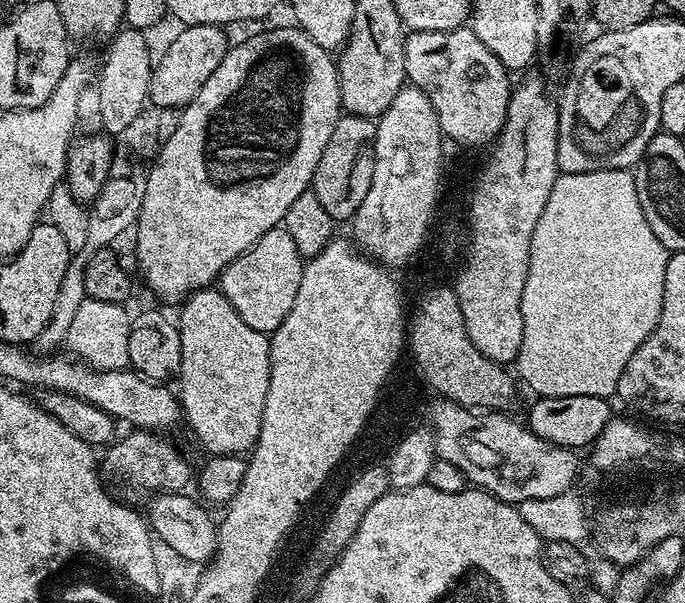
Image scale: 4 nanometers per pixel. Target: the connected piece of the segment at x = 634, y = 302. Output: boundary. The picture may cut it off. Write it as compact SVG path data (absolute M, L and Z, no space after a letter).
M629 169L594 170L586 174L570 174L565 172L556 177L554 190L546 202L546 210L542 210L542 218L538 218L538 226L534 226L534 238L530 242L530 270L526 274L526 286L522 290L522 346L518 358L514 361L515 371L520 371L519 379L528 383L528 388L537 397L541 396L573 396L574 394L590 394L591 396L611 397L618 386L618 378L622 378L622 370L626 370L626 362L650 338L652 331L658 326L658 318L662 314L663 284L666 282L666 266L669 251L658 242L654 230L650 230L650 222L646 222L646 214L642 214L642 202L638 202L635 175Z

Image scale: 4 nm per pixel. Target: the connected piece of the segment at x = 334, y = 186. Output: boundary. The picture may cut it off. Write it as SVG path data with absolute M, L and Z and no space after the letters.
M341 115L334 126L334 134L330 134L330 142L326 142L326 150L322 150L322 158L318 161L318 170L314 170L314 178L310 191L322 202L326 214L330 214L333 221L351 221L352 215L362 206L362 198L370 190L370 178L374 178L374 142L376 141L376 120L371 116Z

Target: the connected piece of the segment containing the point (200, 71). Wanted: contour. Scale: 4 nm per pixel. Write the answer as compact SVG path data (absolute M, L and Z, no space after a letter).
M190 24L179 29L181 32L168 44L164 53L159 53L152 69L148 99L157 109L179 108L190 103L194 94L202 90L206 78L218 70L222 58L226 58L230 39L218 24Z

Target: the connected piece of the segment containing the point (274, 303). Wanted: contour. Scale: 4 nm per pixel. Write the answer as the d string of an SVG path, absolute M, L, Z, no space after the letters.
M283 226L271 228L250 250L246 250L234 262L230 262L220 275L218 287L224 296L238 310L238 318L246 322L254 330L271 334L282 326L286 314L290 314L290 306L294 306L294 298L298 294L298 286L302 286L302 270L306 263L298 246L290 234L286 234Z

